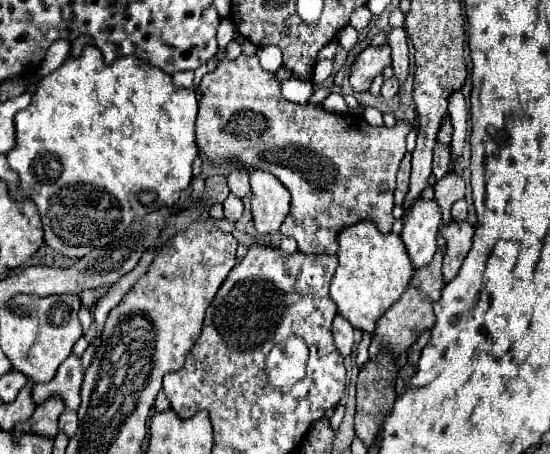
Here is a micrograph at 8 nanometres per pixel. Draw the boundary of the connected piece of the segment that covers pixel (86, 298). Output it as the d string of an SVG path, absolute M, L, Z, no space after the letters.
M101 287L101 289L95 289L95 291L83 291L81 293L81 305L83 307L87 307L87 309L91 309L91 305L99 299L99 297L103 297L107 293L107 287Z

